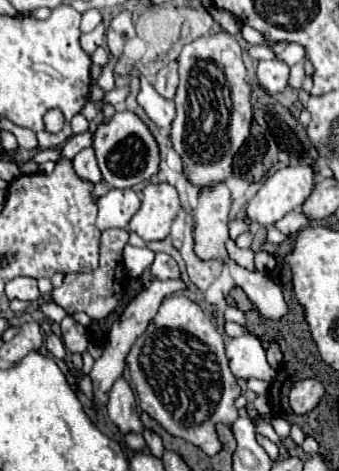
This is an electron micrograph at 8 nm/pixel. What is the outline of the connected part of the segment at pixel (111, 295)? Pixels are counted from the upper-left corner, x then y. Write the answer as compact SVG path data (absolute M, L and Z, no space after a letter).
M103 230L101 234L101 266L87 274L67 274L61 288L51 290L51 302L61 306L67 314L85 312L93 320L109 316L121 300L123 288L127 284L127 274L123 268L123 246L127 244L127 230Z

